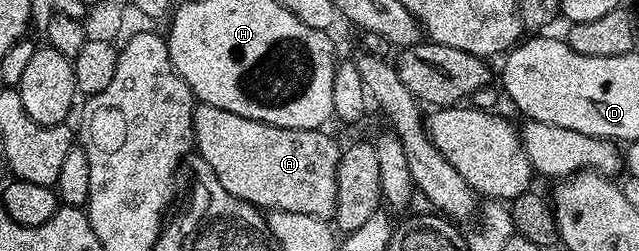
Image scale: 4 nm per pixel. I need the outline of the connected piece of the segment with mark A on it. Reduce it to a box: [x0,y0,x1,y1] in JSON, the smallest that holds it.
[193,104,342,219]

